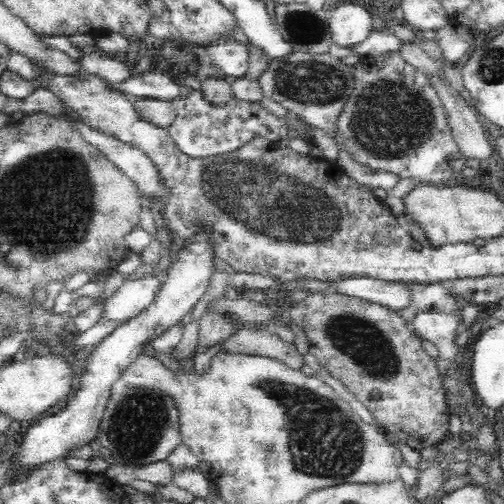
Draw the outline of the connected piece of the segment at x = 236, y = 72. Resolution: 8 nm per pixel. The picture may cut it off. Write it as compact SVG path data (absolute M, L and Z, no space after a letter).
M228 40L220 42L218 46L206 48L206 52L220 65L222 76L232 80L242 78L247 73L250 53L244 43Z

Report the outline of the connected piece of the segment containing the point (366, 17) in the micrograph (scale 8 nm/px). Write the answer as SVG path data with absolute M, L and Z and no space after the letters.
M344 2L327 13L332 42L340 48L356 47L372 32L371 15L362 4Z

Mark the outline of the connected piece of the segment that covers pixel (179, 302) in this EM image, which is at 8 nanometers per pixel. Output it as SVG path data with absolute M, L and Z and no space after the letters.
M194 238L189 240L186 249L178 252L173 260L174 268L168 273L165 286L154 303L134 319L128 319L125 324L118 326L110 336L106 336L96 345L80 380L82 390L78 392L78 396L70 398L67 406L58 413L41 417L23 434L20 446L14 450L10 459L10 468L4 472L4 482L7 486L24 482L28 474L34 474L38 468L44 468L54 460L66 459L72 450L90 444L90 440L97 436L105 404L110 398L111 385L119 378L119 372L142 352L144 344L156 333L165 326L180 321L199 302L209 285L211 264L217 261L212 258L211 250L205 246L205 242Z

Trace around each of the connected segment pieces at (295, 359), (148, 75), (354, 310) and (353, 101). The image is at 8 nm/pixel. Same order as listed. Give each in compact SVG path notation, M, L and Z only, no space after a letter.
M243 325L232 338L223 342L223 346L223 350L276 359L291 369L301 369L304 364L303 356L295 345L281 340L271 329L261 330Z
M151 69L138 76L132 76L128 81L108 83L105 86L125 97L134 96L137 99L152 98L166 102L177 102L182 98L180 87L160 71Z
M332 292L310 295L301 303L289 306L290 318L302 327L309 346L319 364L350 390L375 418L381 431L397 435L402 443L426 448L442 445L450 435L450 409L441 383L436 361L422 350L412 328L391 308L359 299L336 296Z
M390 52L377 57L361 57L356 68L356 90L353 90L340 112L338 127L340 137L359 157L361 162L370 164L375 170L388 170L401 178L413 178L421 184L444 183L451 175L450 160L462 158L457 143L452 136L442 99L431 80L422 74L400 53Z

